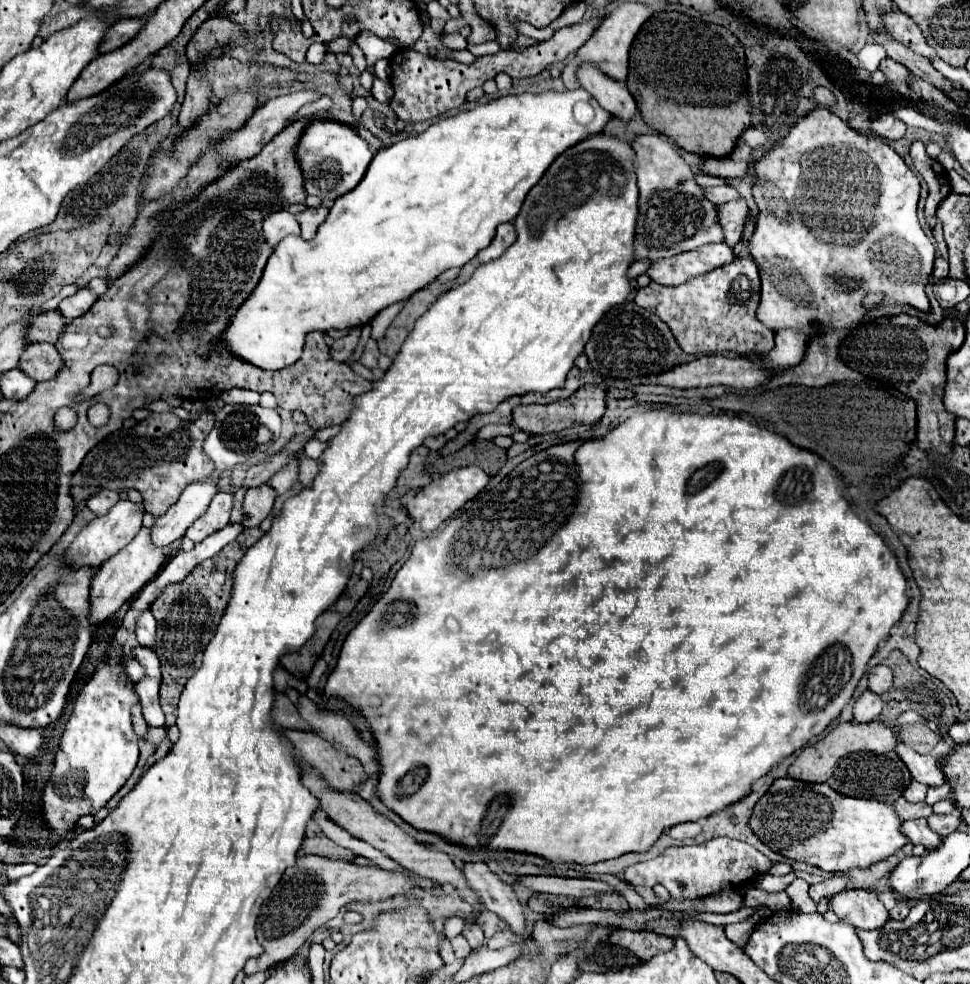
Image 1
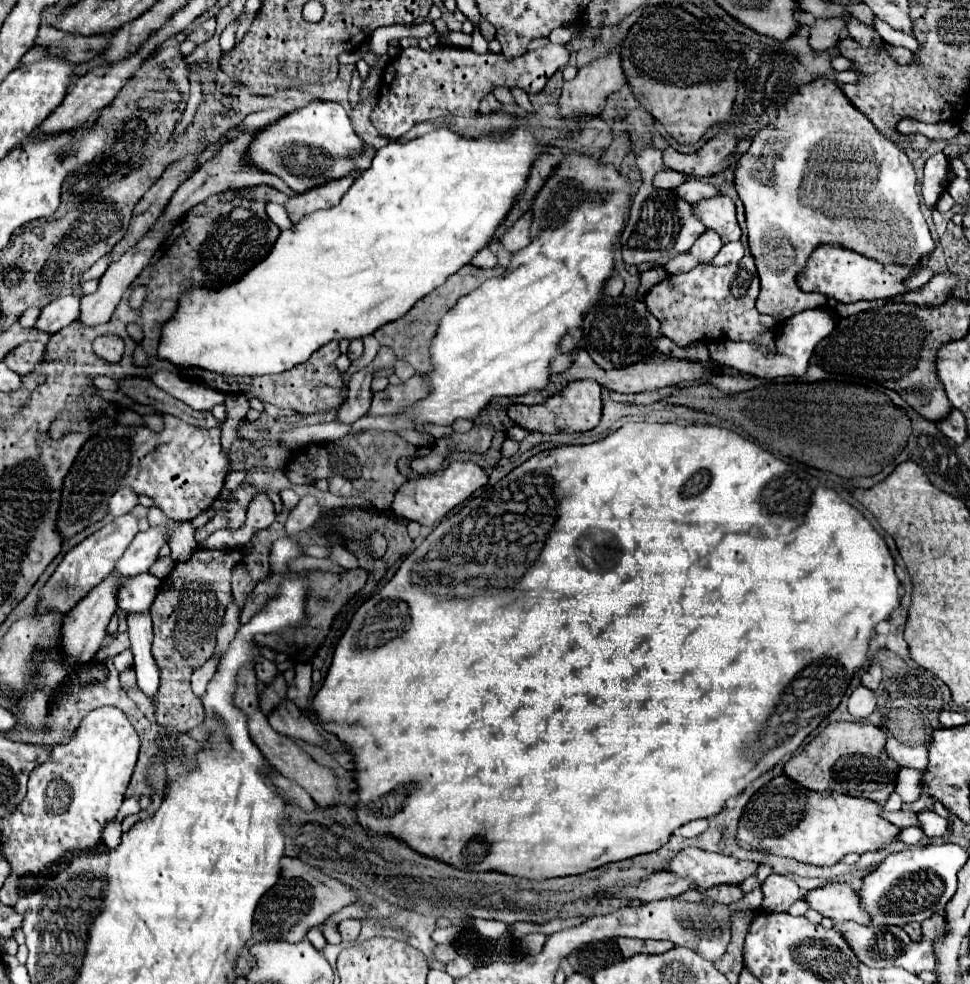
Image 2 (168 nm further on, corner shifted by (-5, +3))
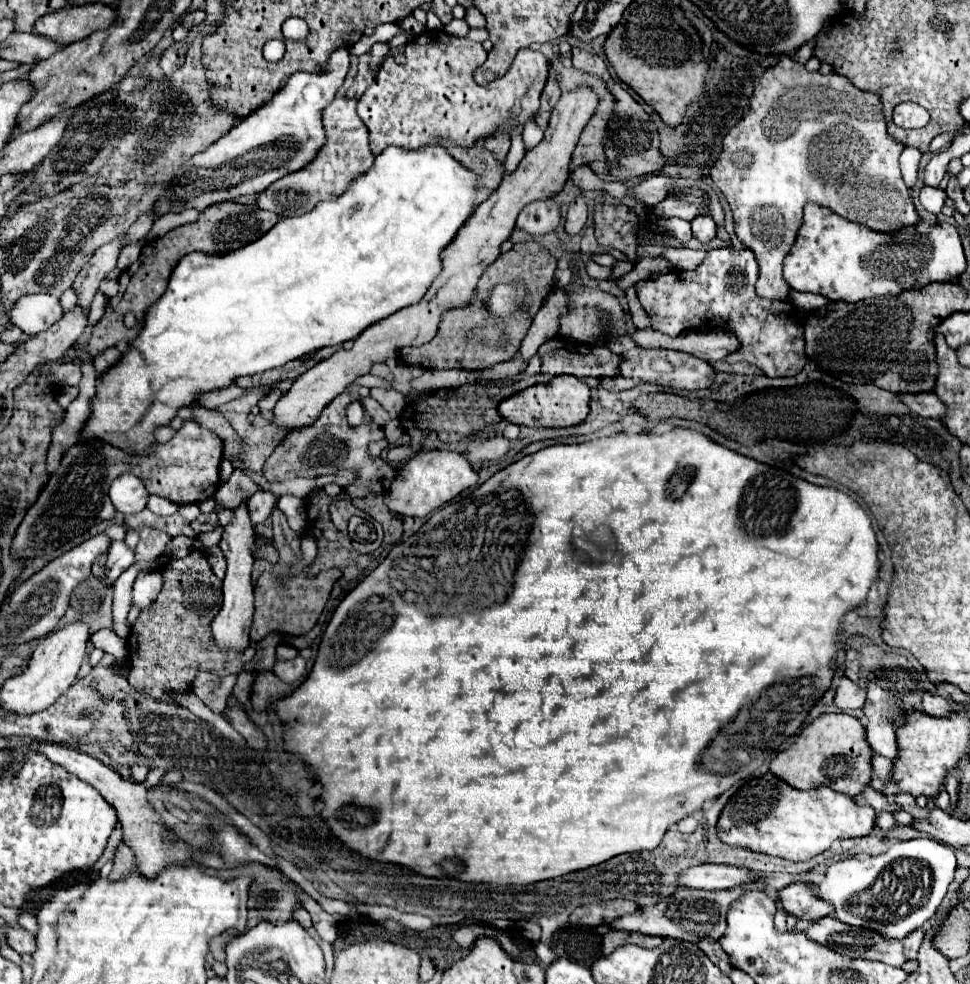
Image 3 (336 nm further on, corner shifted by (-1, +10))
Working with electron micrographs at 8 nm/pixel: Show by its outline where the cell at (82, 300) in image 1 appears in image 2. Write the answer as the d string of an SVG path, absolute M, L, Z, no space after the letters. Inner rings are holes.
M73 294L61 296L61 298L49 302L45 308L41 308L41 314L39 314L33 328L41 330L41 332L57 334L61 328L65 328L77 320L79 302L81 302L81 298L73 296Z

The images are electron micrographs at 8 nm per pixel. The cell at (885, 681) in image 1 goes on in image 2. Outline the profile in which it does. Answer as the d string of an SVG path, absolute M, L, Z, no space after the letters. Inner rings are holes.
M873 662L873 664L869 664L869 668L861 670L861 684L869 690L877 690L877 686L881 682L881 676L883 676L881 666L877 662Z

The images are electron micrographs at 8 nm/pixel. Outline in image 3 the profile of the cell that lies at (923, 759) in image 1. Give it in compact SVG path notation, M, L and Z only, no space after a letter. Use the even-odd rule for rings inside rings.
M875 683L867 685L867 703L863 707L865 711L865 729L867 729L867 741L873 747L875 753L897 759L899 745L897 745L897 725L903 725L905 721L905 709L901 707L901 701L881 689Z

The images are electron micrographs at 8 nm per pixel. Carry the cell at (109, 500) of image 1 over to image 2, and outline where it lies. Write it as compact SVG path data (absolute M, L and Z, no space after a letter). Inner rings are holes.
M121 488L109 500L109 514L113 514L113 516L129 514L137 504L139 504L137 494L131 488Z

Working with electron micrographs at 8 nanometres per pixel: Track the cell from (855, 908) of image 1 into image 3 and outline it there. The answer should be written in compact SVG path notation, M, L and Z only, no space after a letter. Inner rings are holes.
M791 883L779 891L779 899L783 903L783 909L799 919L817 921L833 913L829 901L821 901L821 897L817 899L817 893L813 893L811 883Z

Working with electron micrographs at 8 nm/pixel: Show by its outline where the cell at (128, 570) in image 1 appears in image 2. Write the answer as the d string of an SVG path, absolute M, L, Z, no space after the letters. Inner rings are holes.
M107 576L99 586L95 586L63 620L61 624L61 654L63 660L69 666L75 664L85 664L89 662L97 650L101 648L101 642L107 634L107 624L109 618L115 614L117 608L117 588L119 588L119 580L113 576Z

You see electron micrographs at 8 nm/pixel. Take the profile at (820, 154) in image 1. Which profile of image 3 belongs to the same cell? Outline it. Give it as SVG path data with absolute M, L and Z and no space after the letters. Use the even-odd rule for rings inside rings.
M783 57L755 81L751 109L725 135L721 157L711 167L711 179L723 191L733 209L737 239L755 253L759 263L759 297L789 301L791 287L783 279L783 259L795 243L795 237L803 225L803 207L809 201L819 203L847 221L857 221L877 233L893 233L919 223L911 191L899 169L901 151L903 145L887 135L881 99L853 87L837 73L821 75L819 71L807 71L803 63Z

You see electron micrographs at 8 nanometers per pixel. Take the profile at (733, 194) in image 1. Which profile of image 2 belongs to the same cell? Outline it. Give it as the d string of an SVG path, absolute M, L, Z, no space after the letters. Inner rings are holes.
M687 180L681 186L673 188L673 194L679 196L681 200L687 200L689 204L693 204L701 198L709 198L709 196L715 196L719 192L711 184L705 184L705 182L699 182L699 180Z

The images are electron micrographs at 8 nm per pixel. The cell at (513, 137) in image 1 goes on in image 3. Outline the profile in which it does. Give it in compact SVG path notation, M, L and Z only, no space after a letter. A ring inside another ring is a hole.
M391 145L375 157L375 163L371 165L371 169L365 175L361 173L361 175L357 175L357 179L353 179L349 183L349 189L341 197L315 205L315 209L311 209L311 213L303 213L303 215L291 217L291 219L281 219L269 233L265 233L269 237L261 237L259 241L245 245L245 249L237 249L237 251L231 251L221 257L205 255L205 253L185 255L179 261L179 265L173 269L165 295L147 311L145 327L139 333L137 341L131 343L129 353L123 355L121 361L117 363L117 367L109 369L109 373L105 373L101 377L101 381L97 383L97 395L91 405L93 411L85 425L83 437L85 439L99 437L99 439L111 441L111 445L115 445L115 447L133 449L133 451L137 449L137 453L147 453L149 445L153 445L153 441L155 441L153 429L159 425L167 425L175 417L175 411L179 407L195 405L197 393L211 391L217 387L227 387L233 383L235 377L241 377L241 375L255 375L255 373L263 373L267 369L281 367L287 361L303 357L305 353L311 353L315 349L321 349L327 345L341 345L341 343L361 335L365 327L397 313L403 307L409 307L409 305L421 301L421 297L425 295L429 285L441 273L443 249L449 247L453 237L459 233L461 225L465 225L465 221L473 215L477 195L479 195L479 175L473 173L471 169L467 169L455 157L451 157L443 145L425 145L415 151Z

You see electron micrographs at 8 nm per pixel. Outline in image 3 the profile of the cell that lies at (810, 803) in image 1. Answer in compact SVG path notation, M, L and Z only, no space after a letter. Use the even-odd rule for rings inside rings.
M773 773L745 781L725 805L717 823L719 839L733 847L749 847L757 853L789 861L809 861L827 851L837 839L865 837L875 827L877 813L857 805L855 797L827 787L799 791Z

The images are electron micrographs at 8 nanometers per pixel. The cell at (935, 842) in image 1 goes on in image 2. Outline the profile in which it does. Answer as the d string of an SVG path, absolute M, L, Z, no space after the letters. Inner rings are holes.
M883 810L881 816L883 816L885 820L889 820L891 824L899 826L899 828L917 826L917 814L915 814L915 812L903 812L903 810L899 810L899 812L885 812L885 810Z

